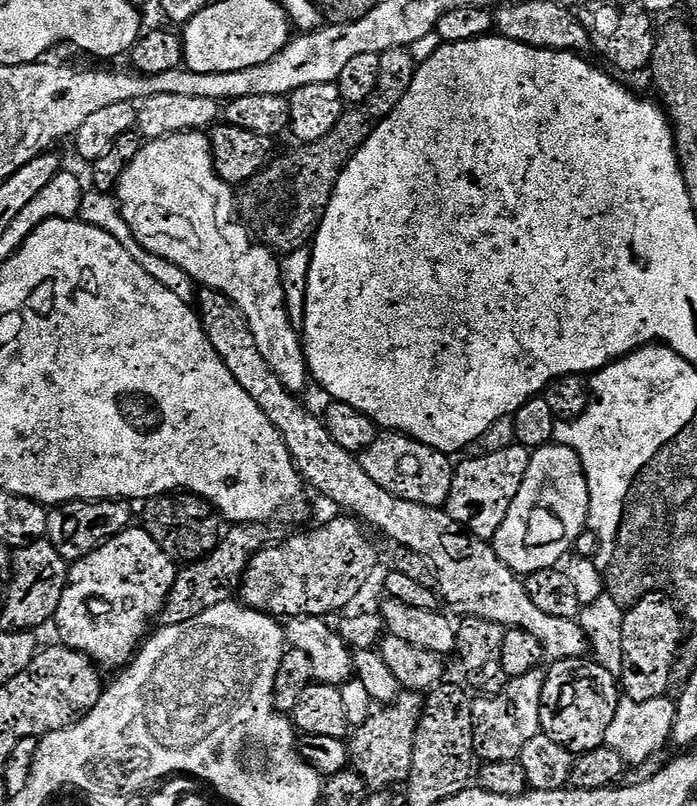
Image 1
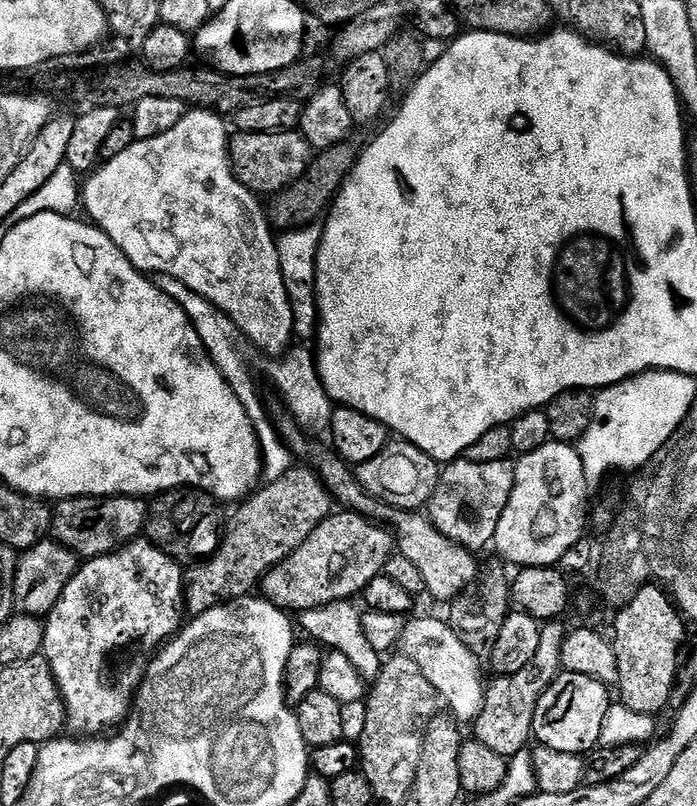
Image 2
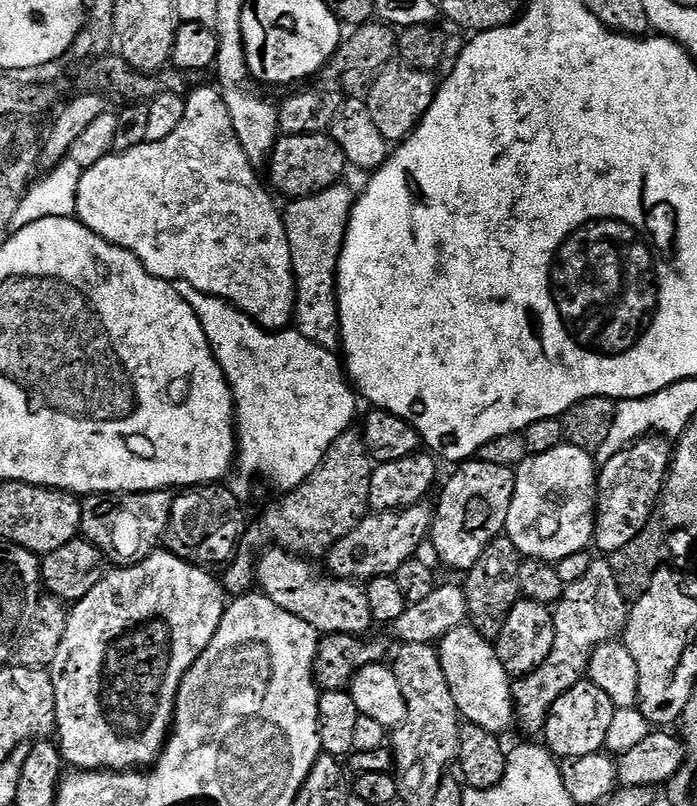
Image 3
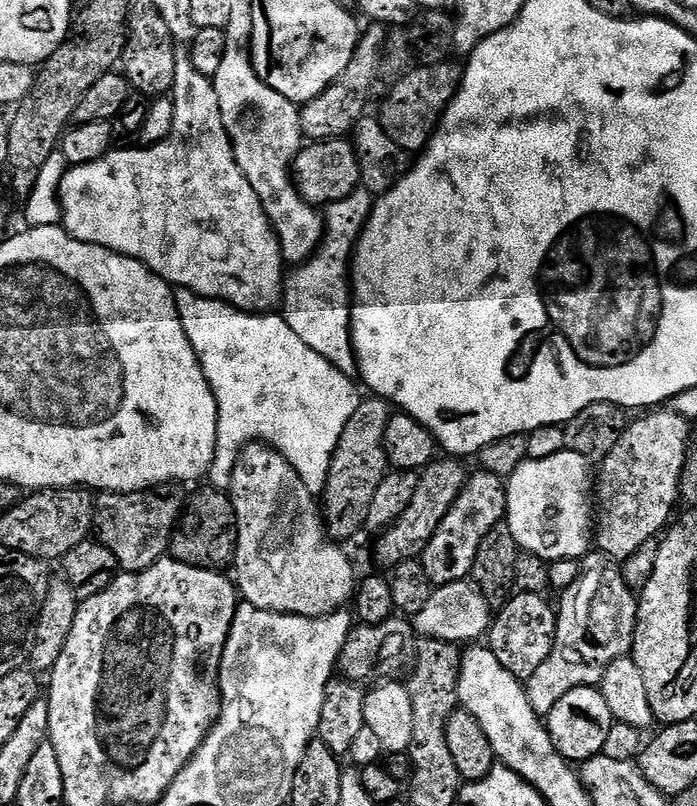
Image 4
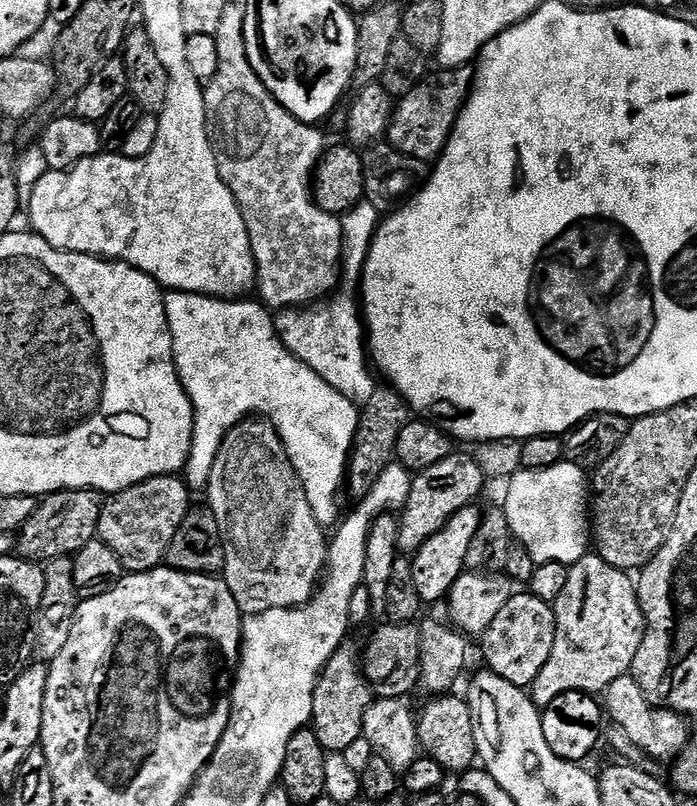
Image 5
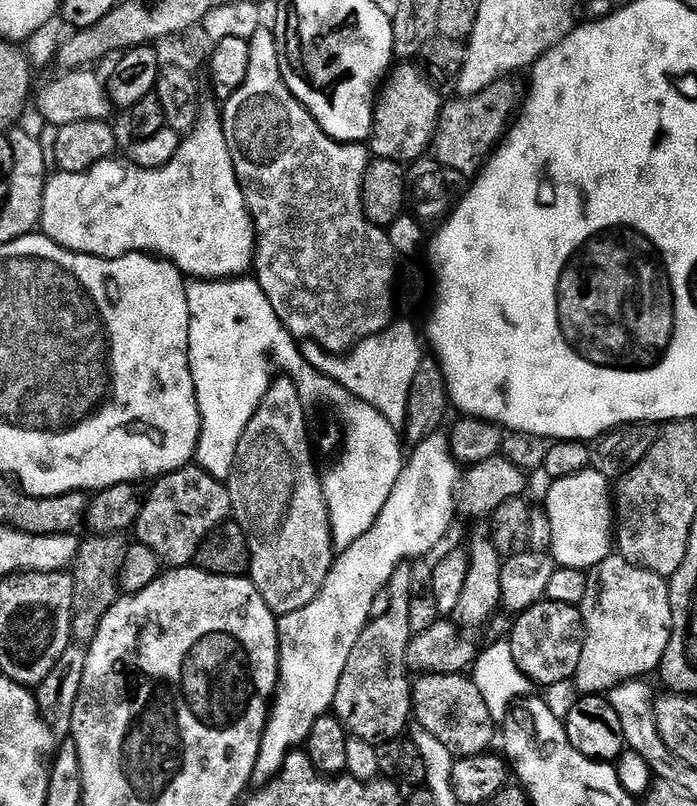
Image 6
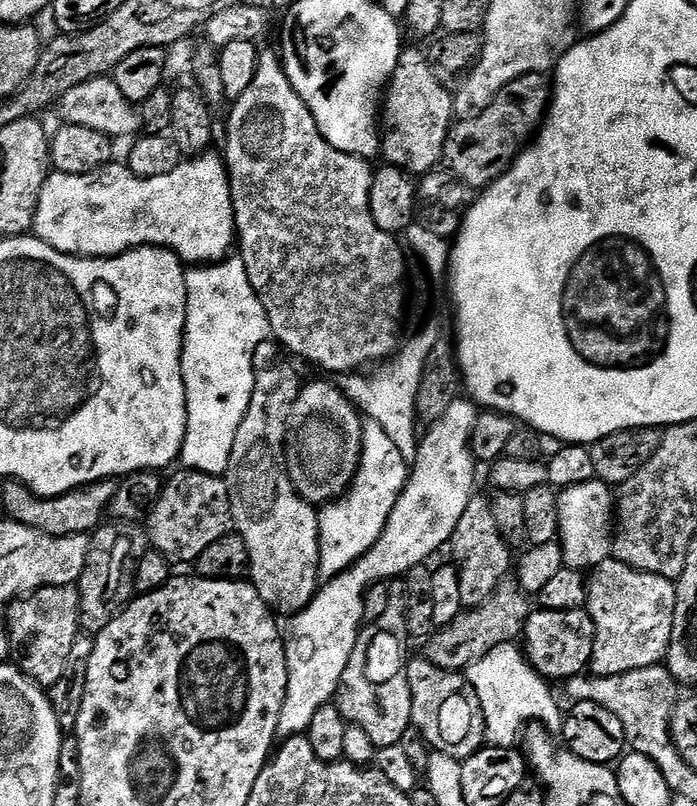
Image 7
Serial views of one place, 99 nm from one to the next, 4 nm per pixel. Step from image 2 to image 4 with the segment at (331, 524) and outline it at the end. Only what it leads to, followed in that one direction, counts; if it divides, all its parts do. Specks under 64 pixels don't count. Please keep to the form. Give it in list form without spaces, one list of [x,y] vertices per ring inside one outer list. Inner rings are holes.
[[[438,458],[421,471],[415,488],[414,499],[402,518],[398,519],[379,537],[376,548],[376,560],[382,566],[393,568],[405,560],[413,560],[423,555],[430,538],[437,532],[442,518],[457,500],[457,495],[464,489],[468,470],[454,458]]]

